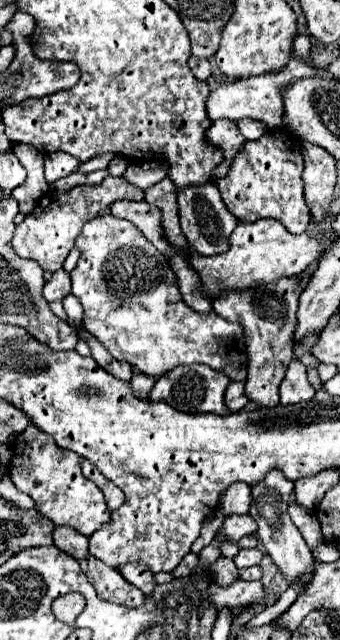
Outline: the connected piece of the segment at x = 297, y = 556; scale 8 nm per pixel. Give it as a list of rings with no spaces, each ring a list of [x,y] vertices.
[[[268,473],[268,477],[264,479],[264,485],[256,485],[252,487],[252,509],[250,515],[256,519],[258,523],[258,539],[262,541],[266,553],[272,557],[272,561],[278,565],[282,577],[286,579],[288,585],[298,583],[300,589],[304,591],[308,587],[308,581],[312,581],[314,575],[314,557],[310,553],[310,547],[306,545],[304,537],[300,535],[300,531],[296,529],[296,525],[292,523],[292,519],[288,517],[288,497],[294,489],[294,483],[288,481],[286,477],[280,477],[280,473]]]

